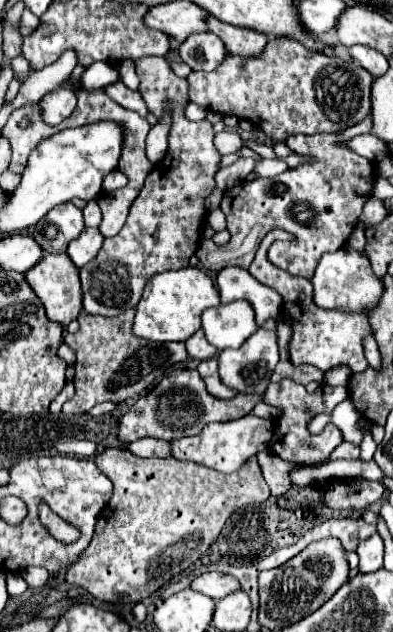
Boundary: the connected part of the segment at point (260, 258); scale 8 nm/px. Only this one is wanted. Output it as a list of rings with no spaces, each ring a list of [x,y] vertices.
[[[273,229],[265,235],[265,239],[261,241],[259,249],[256,252],[255,259],[249,267],[249,273],[261,281],[263,285],[275,289],[281,297],[283,297],[283,315],[291,321],[291,341],[289,341],[289,351],[291,351],[291,361],[295,365],[301,363],[311,363],[315,367],[319,367],[321,371],[329,371],[331,367],[337,365],[347,365],[353,373],[357,371],[365,371],[367,369],[367,359],[363,355],[363,345],[361,339],[371,333],[369,321],[367,317],[355,317],[355,313],[337,313],[337,311],[323,311],[317,309],[313,305],[311,299],[311,281],[303,279],[303,277],[293,277],[287,271],[281,271],[277,267],[273,267],[267,261],[267,249],[271,247],[273,241],[277,239],[285,239],[289,241],[289,233],[283,229]]]

